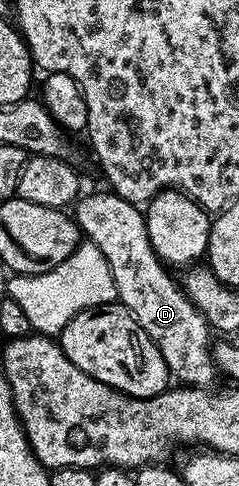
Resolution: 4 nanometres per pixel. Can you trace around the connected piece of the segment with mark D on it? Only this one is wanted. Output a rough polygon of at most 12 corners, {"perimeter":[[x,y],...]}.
{"perimeter":[[109,190],[75,201],[117,301],[175,381],[209,387],[212,329]]}

